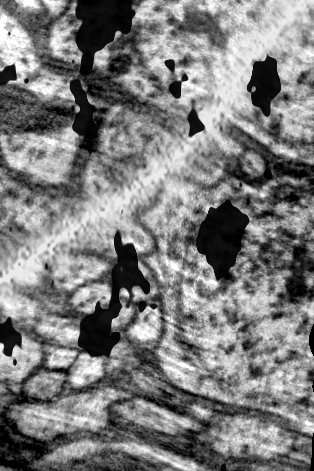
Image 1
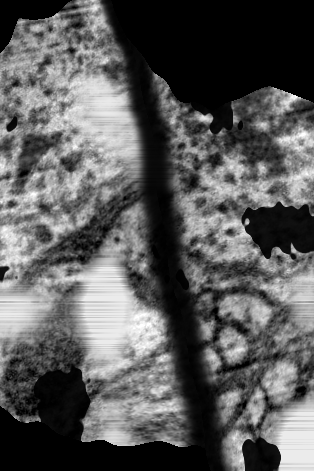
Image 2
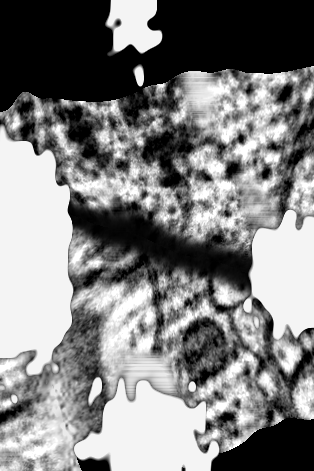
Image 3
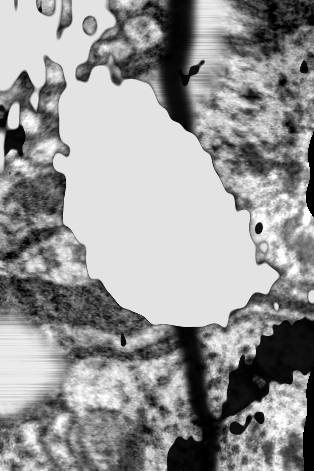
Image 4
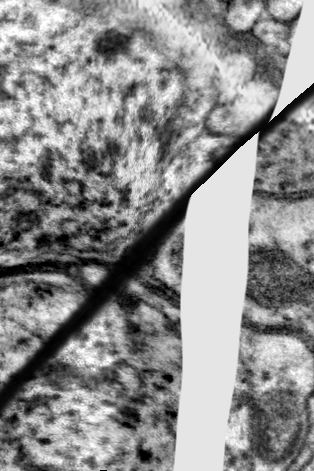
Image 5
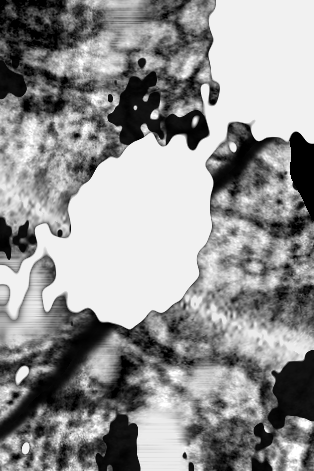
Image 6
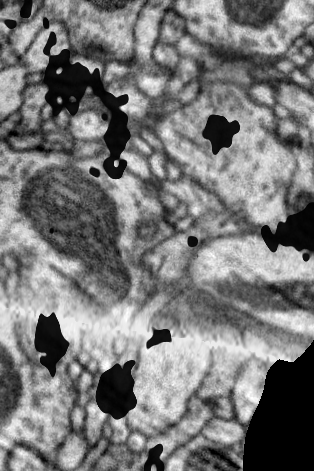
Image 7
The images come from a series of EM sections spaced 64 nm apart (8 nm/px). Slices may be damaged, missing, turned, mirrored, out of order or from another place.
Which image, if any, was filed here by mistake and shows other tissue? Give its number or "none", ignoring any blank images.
7

